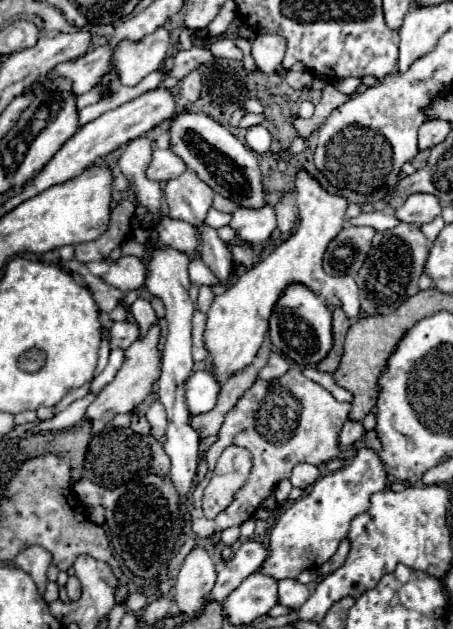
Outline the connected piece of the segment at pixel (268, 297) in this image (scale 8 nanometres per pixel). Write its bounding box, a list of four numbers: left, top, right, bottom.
[204,172,360,384]

